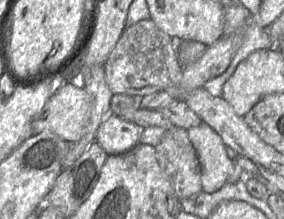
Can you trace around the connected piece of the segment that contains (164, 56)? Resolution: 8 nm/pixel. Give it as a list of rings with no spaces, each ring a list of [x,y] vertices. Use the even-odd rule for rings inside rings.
[[[151,19],[141,20],[134,25],[126,26],[120,39],[118,40],[117,44],[115,45],[114,49],[112,50],[107,61],[104,64],[105,81],[109,87],[109,89],[111,90],[111,92],[113,94],[128,94],[128,95],[133,95],[133,96],[144,97],[144,96],[150,95],[152,93],[155,93],[159,90],[163,90],[165,88],[169,88],[169,87],[178,85],[178,83],[180,82],[180,80],[182,78],[183,67],[179,63],[179,60],[177,57],[177,41],[189,41],[189,40],[176,40],[176,39],[172,38],[168,34],[161,31]]]

